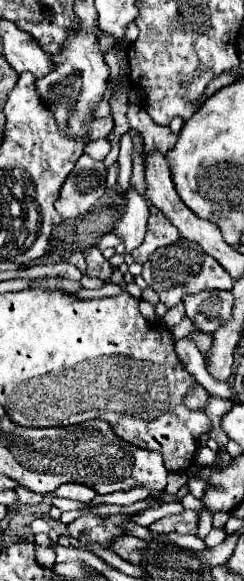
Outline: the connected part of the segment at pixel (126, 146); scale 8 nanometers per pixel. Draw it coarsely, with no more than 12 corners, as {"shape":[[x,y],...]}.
{"shape":[[121,137],[119,181],[123,191],[129,187],[133,141]]}

